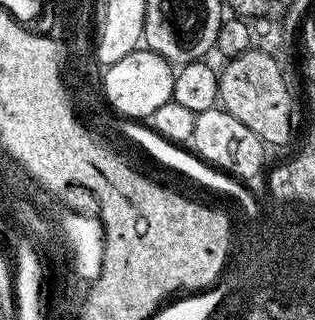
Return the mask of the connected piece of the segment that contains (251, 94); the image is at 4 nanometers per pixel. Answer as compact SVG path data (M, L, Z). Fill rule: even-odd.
M250 49L226 60L219 71L219 103L251 129L263 144L283 147L295 135L295 99L274 58L276 56L270 51Z

